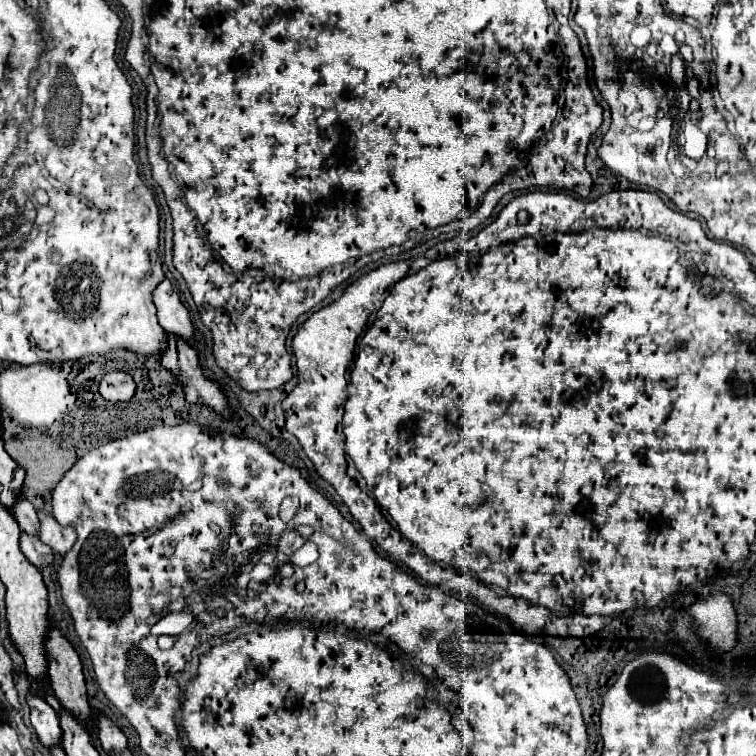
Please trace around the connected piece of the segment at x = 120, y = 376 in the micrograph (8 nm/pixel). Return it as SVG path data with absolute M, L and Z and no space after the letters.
M110 372L100 382L100 394L108 402L128 402L134 396L136 382L128 372Z

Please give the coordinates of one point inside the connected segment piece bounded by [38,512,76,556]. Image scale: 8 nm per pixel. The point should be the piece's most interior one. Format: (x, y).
(60, 539)

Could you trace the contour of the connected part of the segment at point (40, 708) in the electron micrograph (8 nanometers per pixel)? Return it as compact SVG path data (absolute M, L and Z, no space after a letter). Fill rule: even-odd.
M26 694L26 702L30 706L30 722L32 728L38 734L38 740L50 748L54 744L60 744L62 740L62 730L58 722L58 714L50 704L46 704L44 698L38 698L38 694Z

